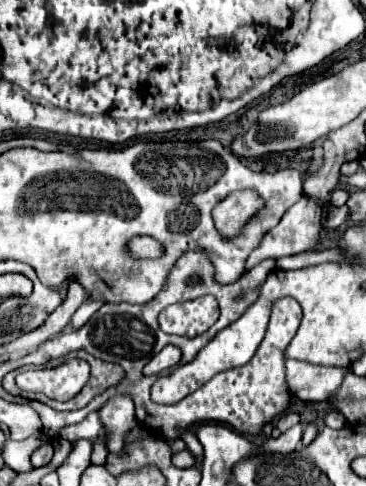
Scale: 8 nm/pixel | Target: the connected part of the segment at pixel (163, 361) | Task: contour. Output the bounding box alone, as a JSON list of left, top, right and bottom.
[143,346,181,376]

